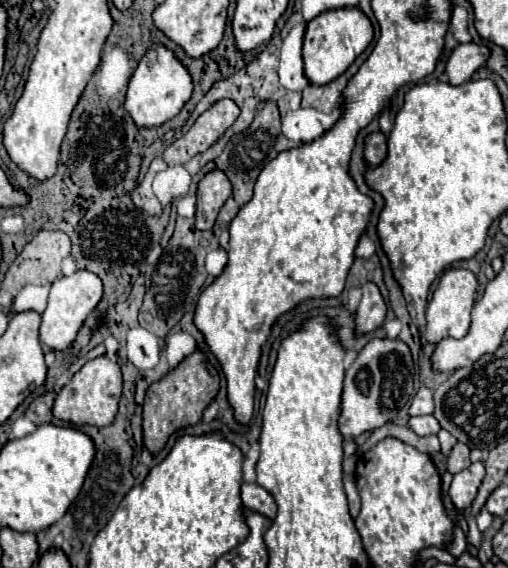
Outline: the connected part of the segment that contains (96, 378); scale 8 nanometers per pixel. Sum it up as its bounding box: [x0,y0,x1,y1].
[53,355,121,427]

